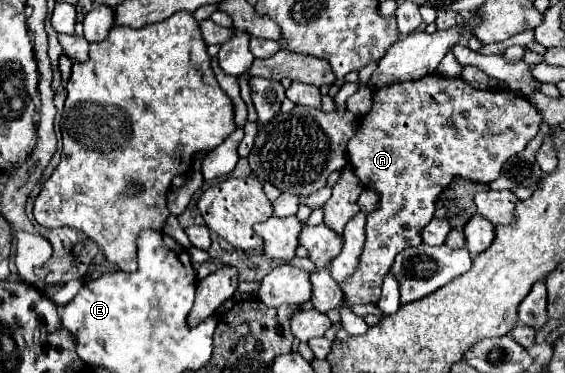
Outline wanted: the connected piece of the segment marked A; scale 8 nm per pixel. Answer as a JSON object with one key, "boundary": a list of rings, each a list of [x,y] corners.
{"boundary":[[[438,74],[424,76],[414,82],[400,82],[372,94],[372,108],[360,118],[358,130],[348,142],[348,160],[364,184],[380,194],[380,208],[366,216],[366,244],[360,256],[358,270],[340,284],[348,304],[376,304],[380,286],[388,274],[394,256],[408,248],[422,244],[420,230],[432,220],[438,194],[454,180],[466,178],[472,182],[492,182],[508,158],[522,152],[526,144],[538,134],[542,116],[538,108],[522,94],[512,90],[478,90],[460,78],[444,78]]]}

